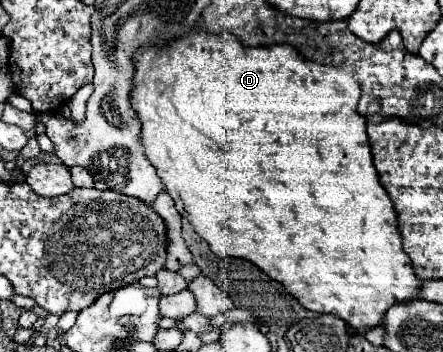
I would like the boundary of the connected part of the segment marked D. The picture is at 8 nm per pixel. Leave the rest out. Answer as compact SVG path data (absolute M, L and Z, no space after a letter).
M200 26L194 28L190 40L175 40L164 48L145 46L133 57L135 76L134 92L130 102L134 104L142 120L142 144L150 164L156 168L164 184L164 192L176 202L176 210L186 216L194 232L208 242L210 250L226 258L244 258L256 264L272 280L280 282L286 294L294 296L306 310L318 314L332 314L348 322L358 334L364 334L382 324L386 310L392 304L406 304L418 298L422 282L416 278L408 254L402 250L402 238L398 218L392 200L380 184L378 172L372 164L372 152L366 136L366 118L356 112L360 100L360 86L342 68L320 66L310 60L302 60L288 44L272 48L246 48L230 34L208 34Z

